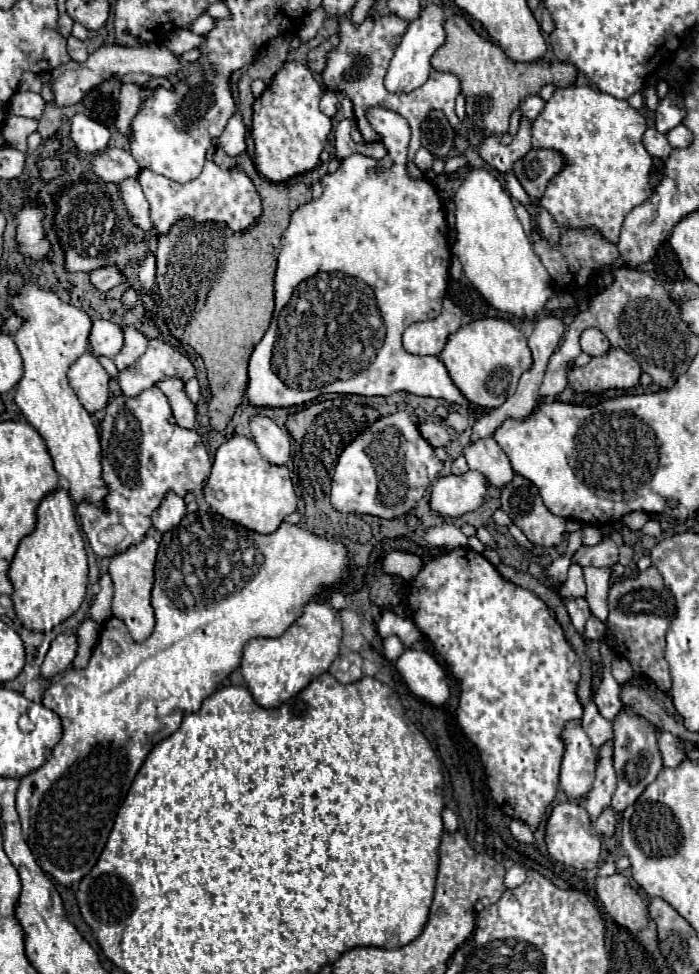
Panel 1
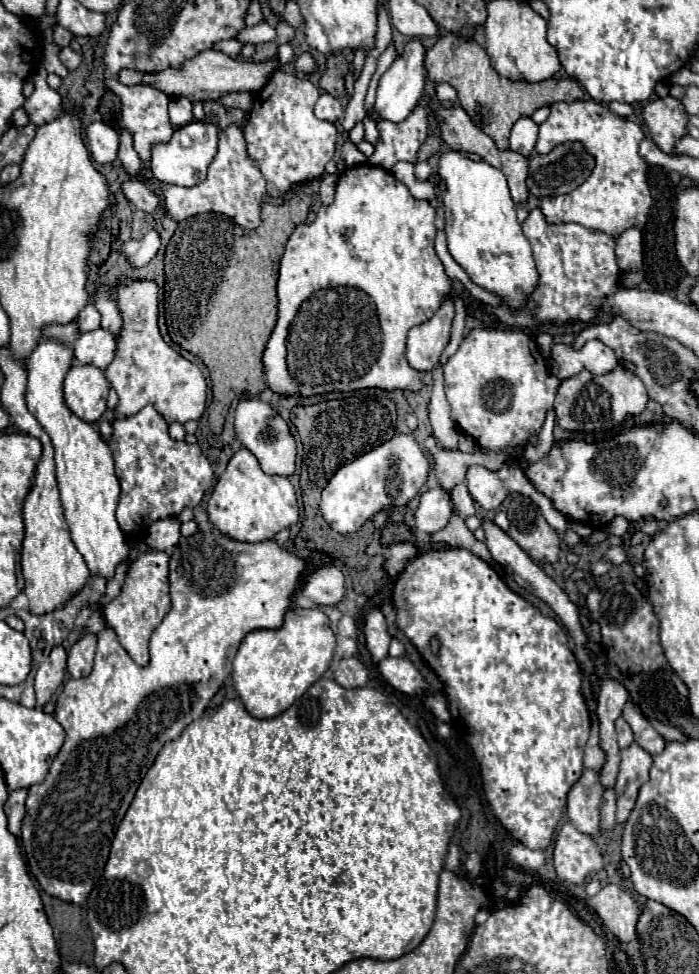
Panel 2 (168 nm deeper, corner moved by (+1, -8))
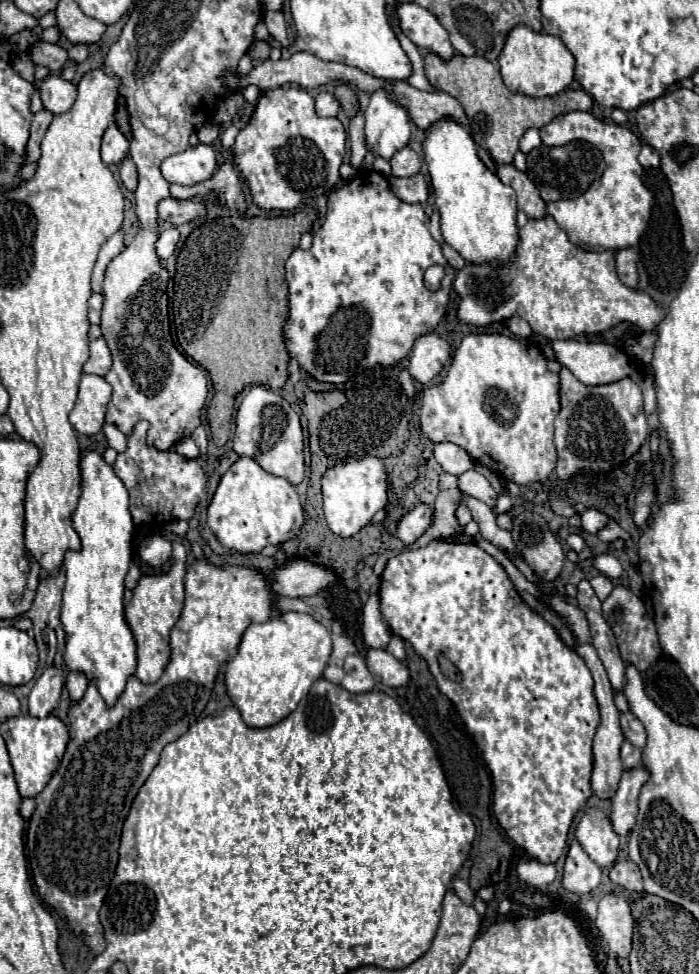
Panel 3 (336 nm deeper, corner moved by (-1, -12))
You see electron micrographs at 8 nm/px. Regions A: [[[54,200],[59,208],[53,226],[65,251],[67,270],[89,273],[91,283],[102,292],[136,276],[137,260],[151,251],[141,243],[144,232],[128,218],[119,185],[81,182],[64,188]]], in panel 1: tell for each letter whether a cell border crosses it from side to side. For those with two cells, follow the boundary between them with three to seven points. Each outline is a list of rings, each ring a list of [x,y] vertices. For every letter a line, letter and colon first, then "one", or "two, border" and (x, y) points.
A: two, border (88, 272), (104, 264), (116, 263), (126, 279)

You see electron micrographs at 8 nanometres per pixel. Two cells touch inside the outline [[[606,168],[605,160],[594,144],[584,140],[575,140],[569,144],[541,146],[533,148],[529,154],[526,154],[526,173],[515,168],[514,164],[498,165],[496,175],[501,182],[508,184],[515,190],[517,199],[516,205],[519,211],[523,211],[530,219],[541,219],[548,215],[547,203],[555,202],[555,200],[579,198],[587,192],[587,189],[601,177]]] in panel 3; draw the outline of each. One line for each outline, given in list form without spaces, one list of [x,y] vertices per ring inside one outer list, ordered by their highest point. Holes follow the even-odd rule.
[[[584,140],[553,146],[541,143],[541,146],[526,154],[526,175],[535,184],[545,203],[579,198],[601,177],[605,168],[605,160],[600,150]]]
[[[514,164],[498,165],[496,172],[501,182],[508,184],[515,190],[516,205],[530,219],[541,219],[548,215],[547,203],[541,198],[535,184],[529,180],[526,173],[515,168]]]

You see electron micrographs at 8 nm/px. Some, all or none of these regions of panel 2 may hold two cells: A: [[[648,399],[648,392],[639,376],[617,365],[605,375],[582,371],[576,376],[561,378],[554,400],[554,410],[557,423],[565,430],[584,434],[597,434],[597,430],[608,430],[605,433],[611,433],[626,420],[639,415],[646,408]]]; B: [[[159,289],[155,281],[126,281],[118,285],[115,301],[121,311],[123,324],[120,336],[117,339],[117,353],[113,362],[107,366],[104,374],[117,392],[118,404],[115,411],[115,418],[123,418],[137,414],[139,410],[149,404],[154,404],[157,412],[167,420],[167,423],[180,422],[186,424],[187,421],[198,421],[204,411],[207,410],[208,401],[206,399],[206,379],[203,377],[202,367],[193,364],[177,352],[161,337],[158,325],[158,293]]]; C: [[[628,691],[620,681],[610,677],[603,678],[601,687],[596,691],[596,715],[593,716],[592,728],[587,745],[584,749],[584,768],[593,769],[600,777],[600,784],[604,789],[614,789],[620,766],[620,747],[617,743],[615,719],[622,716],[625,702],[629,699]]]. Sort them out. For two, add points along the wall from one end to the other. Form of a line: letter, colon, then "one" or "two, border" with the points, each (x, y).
A: one
B: one
C: two, border (596, 716), (599, 747), (604, 753), (604, 762), (599, 769), (599, 773)

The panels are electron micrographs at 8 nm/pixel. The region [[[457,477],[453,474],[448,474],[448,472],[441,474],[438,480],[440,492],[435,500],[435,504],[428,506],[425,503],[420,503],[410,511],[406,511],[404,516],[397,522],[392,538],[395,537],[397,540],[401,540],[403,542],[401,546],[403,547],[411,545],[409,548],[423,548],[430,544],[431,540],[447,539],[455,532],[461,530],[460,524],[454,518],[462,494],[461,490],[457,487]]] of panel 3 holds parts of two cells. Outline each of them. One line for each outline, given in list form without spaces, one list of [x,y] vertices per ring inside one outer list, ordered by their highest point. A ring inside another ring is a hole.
[[[444,472],[438,482],[440,492],[433,504],[433,517],[431,526],[409,548],[423,548],[435,539],[447,539],[455,532],[461,530],[460,524],[454,518],[460,503],[461,490],[457,487],[457,477]]]
[[[418,504],[410,511],[406,511],[404,516],[397,522],[397,527],[392,534],[392,538],[401,540],[405,547],[407,545],[415,543],[419,537],[431,526],[433,517],[433,508],[427,504]]]

